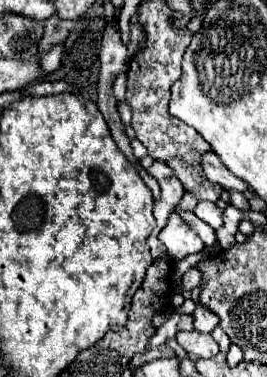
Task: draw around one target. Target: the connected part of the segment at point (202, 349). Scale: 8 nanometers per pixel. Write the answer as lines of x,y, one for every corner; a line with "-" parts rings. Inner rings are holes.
196,330
176,334
176,342
192,356
192,358
212,358
220,352
216,340
210,334
202,334

